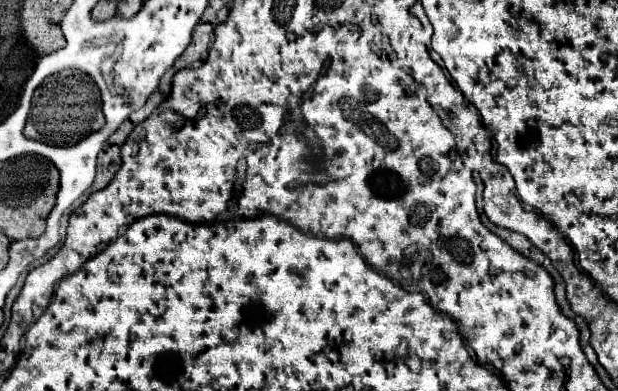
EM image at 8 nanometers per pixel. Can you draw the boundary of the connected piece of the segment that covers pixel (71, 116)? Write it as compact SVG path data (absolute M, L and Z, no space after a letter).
M62 71L58 75L52 75L48 77L48 81L44 81L36 91L34 91L34 97L32 97L32 109L30 109L30 115L28 115L28 121L26 121L26 127L24 127L24 133L28 139L34 139L34 141L40 141L40 143L50 143L50 145L62 145L62 147L68 147L68 145L76 145L80 143L84 137L88 137L90 133L102 129L104 125L104 115L102 115L102 109L100 109L100 97L96 95L96 89L92 85L86 87L84 83L84 89L80 87L80 81L76 83L70 83L70 79L82 79L86 75L74 71Z

